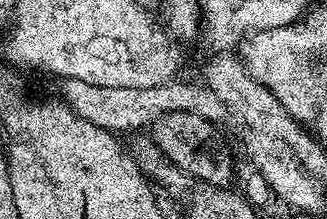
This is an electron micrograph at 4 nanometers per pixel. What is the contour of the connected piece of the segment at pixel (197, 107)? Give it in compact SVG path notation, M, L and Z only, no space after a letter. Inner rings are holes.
M65 79L59 84L61 87L58 95L78 118L113 133L136 131L139 127L147 128L158 117L175 111L189 111L213 121L220 121L226 115L224 103L203 82L180 82L173 81L150 89L110 89L110 85L90 85L90 81Z

